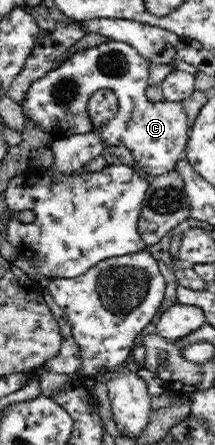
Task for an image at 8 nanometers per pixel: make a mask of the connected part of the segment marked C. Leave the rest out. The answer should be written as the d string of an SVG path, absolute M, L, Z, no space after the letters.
M112 39L109 42L94 47L76 51L57 67L50 70L43 78L32 83L27 91L21 108L25 116L34 123L40 125L53 141L64 139L74 134L96 133L94 120L89 115L89 101L98 90L110 90L115 93L119 100L117 115L108 121L103 129L104 142L106 145L125 145L132 152L139 168L146 170L150 175L162 175L175 169L178 159L185 156L187 139L191 130L186 120L186 112L181 102L158 101L153 103L146 97L146 88L149 86L149 65L145 57L142 57L134 47L121 40Z

